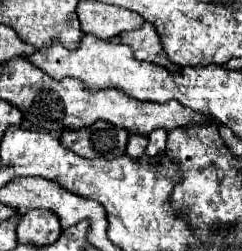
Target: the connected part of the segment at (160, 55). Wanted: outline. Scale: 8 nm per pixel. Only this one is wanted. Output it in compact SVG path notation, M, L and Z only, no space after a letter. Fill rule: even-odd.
M145 22L141 28L137 28L133 32L119 34L119 40L121 42L127 42L133 48L137 60L147 60L147 62L153 62L157 66L165 66L173 74L179 74L181 72L179 66L175 66L173 62L167 60L163 48L161 48L161 40L155 34L155 26L153 24Z

